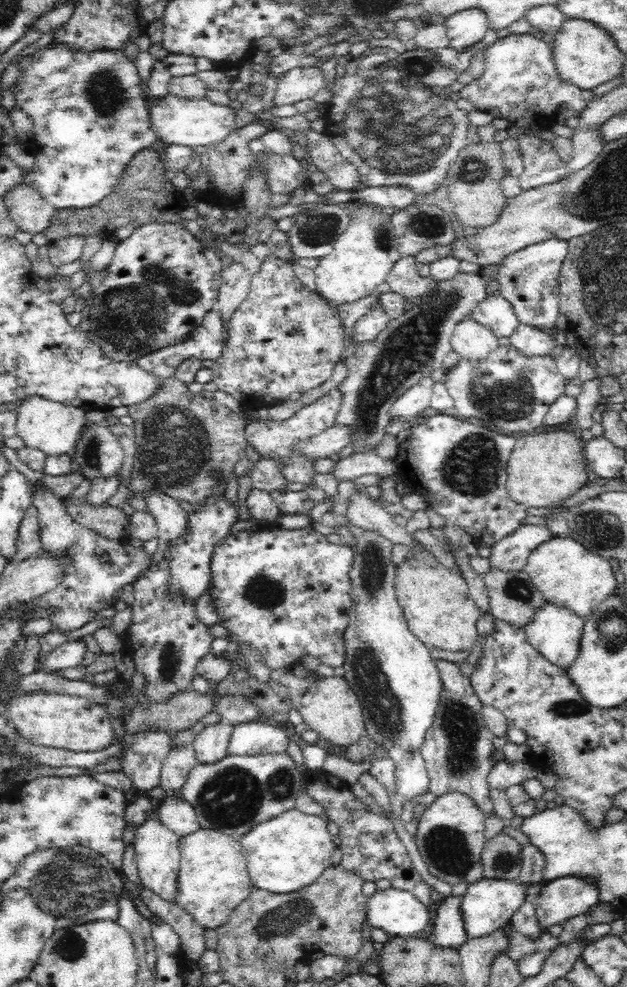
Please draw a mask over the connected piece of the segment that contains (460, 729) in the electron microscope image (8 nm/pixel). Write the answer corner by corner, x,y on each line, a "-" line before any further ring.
436,659
435,665
444,686
441,702
438,704
437,712
433,726
426,732
426,741
421,747
422,757
425,759
427,773
430,777
429,792
437,797
448,792
460,792
469,796
476,806
484,813
484,817
495,814
494,803
490,800
490,785
487,780
492,766
496,765
496,757
502,757
503,752
495,752
494,736
492,731
488,729
484,718
481,716
483,703
476,695
469,678
462,676
458,663
445,659

